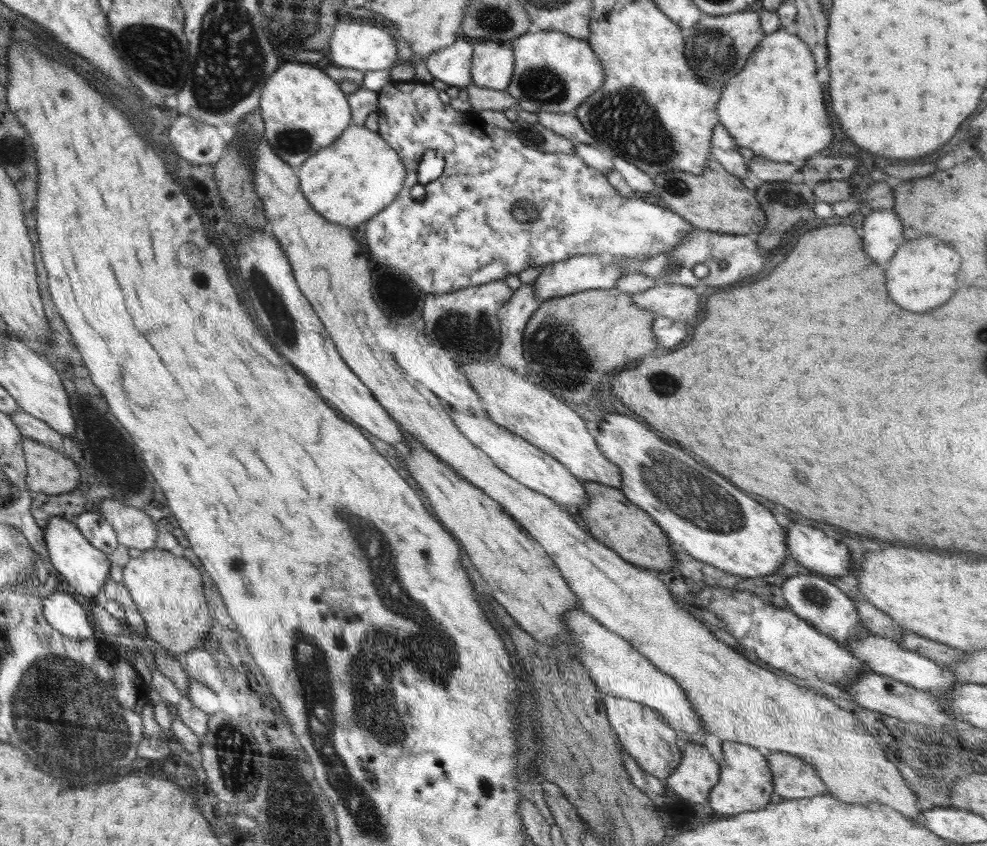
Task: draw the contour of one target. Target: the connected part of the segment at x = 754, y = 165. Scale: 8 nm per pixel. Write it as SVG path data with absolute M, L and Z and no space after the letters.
M755 156L747 165L751 177L759 184L763 184L772 181L796 180L801 162L778 162Z

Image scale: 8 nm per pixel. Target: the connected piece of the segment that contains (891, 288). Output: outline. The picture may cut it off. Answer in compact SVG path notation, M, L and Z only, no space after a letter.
M934 236L920 238L898 248L886 272L886 288L890 292L890 298L898 306L910 312L926 312L942 306L956 292L958 268L960 268L960 256L952 246L936 240Z

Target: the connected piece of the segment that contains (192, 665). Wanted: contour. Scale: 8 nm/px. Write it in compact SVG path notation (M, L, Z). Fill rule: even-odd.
M204 648L192 649L185 653L183 665L190 679L210 687L215 693L224 685L224 678L216 661Z

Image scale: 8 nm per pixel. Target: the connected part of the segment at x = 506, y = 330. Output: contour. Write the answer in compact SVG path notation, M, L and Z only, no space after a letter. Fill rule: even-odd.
M522 283L513 292L511 299L498 309L497 317L501 324L501 345L496 359L500 364L525 372L527 362L523 355L522 343L524 329L530 317L542 306L542 303L543 301L534 294L533 283Z

